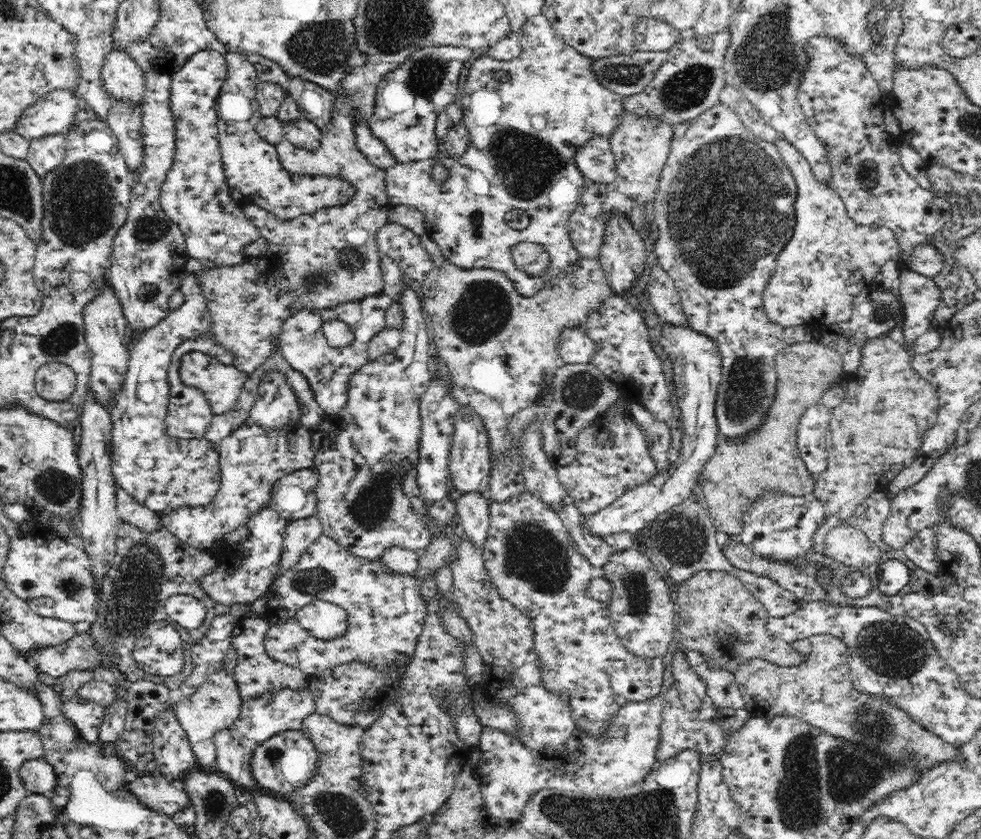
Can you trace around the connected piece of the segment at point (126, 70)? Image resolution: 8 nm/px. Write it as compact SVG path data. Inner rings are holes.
M113 48L105 55L101 77L104 88L112 98L142 100L145 70L127 50Z

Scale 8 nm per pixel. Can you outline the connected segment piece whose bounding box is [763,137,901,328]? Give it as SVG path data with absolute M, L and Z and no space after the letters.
M780 138L774 144L778 156L794 175L798 184L798 200L796 200L796 232L787 244L786 250L778 258L778 266L766 285L763 294L763 307L768 318L789 328L800 324L820 324L822 326L841 326L850 322L855 314L854 301L862 291L875 285L877 274L882 264L891 259L900 259L901 247L899 239L888 226L875 224L862 225L856 223L848 215L845 203L840 194L828 180L820 180L812 170L808 159L786 138Z

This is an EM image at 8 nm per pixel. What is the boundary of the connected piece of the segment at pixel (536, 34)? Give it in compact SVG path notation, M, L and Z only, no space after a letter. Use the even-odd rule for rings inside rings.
M536 15L528 18L524 26L516 33L521 42L522 52L519 57L510 60L498 60L496 58L482 55L478 57L471 64L467 81L463 92L459 95L461 97L460 105L463 108L465 114L464 126L468 130L470 136L470 146L466 151L466 154L459 159L450 159L444 155L446 166L451 170L448 180L444 183L444 186L434 184L432 177L430 177L430 168L433 166L433 162L437 159L424 159L416 160L414 162L400 163L395 162L390 168L385 169L386 182L388 184L388 195L392 205L407 205L416 208L422 215L424 215L426 229L430 234L430 238L436 244L440 245L440 249L444 251L444 255L450 258L452 263L460 267L483 267L492 268L494 270L503 270L508 278L511 278L517 286L518 292L524 296L532 296L539 290L543 289L543 281L549 282L559 272L568 271L573 267L576 262L582 260L582 253L576 249L572 242L570 230L568 224L572 212L578 207L580 198L586 191L589 181L585 177L585 174L579 169L577 163L577 154L583 146L586 146L591 140L596 137L608 137L614 134L614 131L618 128L618 125L625 119L626 115L623 112L622 95L616 94L611 90L604 88L604 86L598 84L592 73L590 73L590 57L584 54L580 54L579 50L572 48L571 44L568 44L560 34L556 32L556 29L550 24L548 18L544 15ZM518 242L534 242L545 246L547 252L550 254L551 266L550 270L546 272L543 281L539 281L537 278L532 277L525 272L518 272L518 268L512 262L512 246L518 244Z

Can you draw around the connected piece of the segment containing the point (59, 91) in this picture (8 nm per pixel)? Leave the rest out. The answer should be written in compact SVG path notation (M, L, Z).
M54 88L24 111L15 131L30 140L46 134L66 133L79 110L80 98L72 88Z

